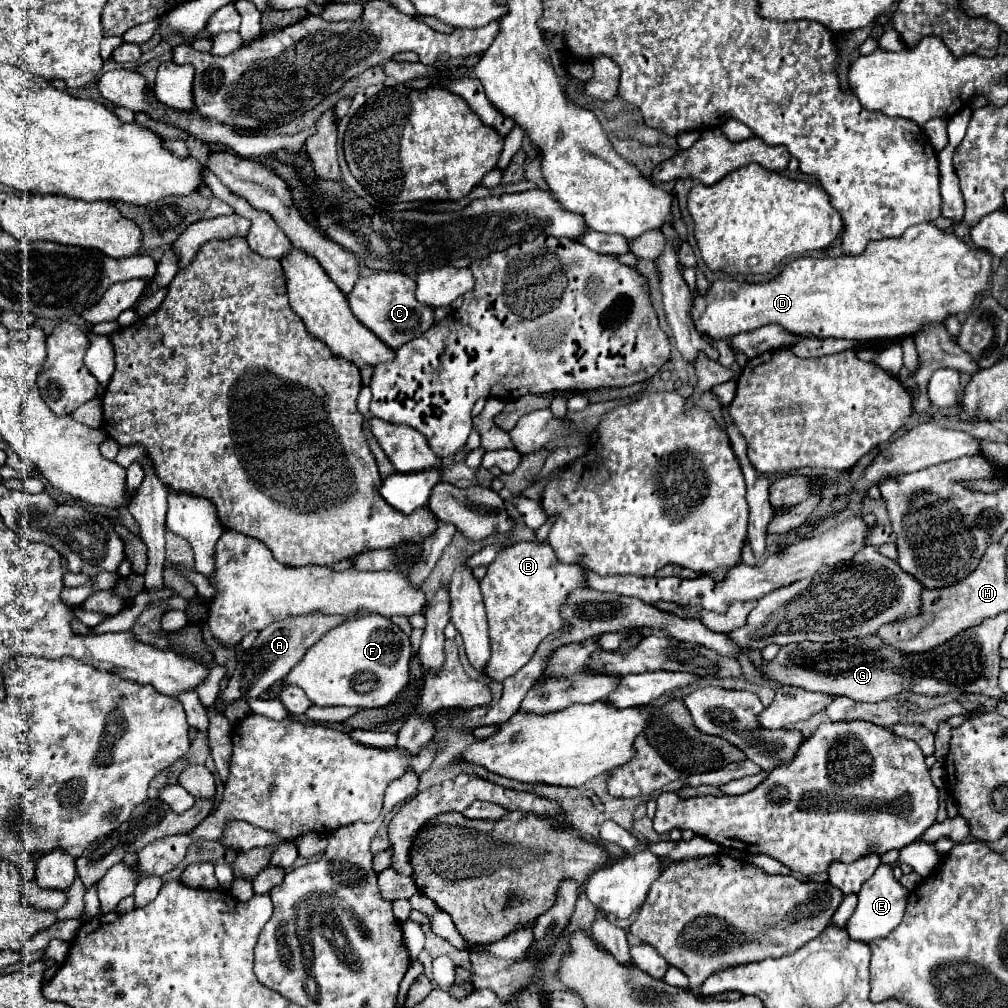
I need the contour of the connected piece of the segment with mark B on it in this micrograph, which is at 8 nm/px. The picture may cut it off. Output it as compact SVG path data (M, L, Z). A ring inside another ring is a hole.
M519 542L499 552L499 556L489 564L487 574L481 580L493 648L491 660L485 668L487 678L503 682L505 678L513 676L533 658L539 642L545 636L565 626L559 614L559 604L565 602L571 590L585 586L583 576L583 566L559 562L547 542Z

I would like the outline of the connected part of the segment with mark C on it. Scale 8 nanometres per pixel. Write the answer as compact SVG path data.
M377 272L367 278L359 278L353 292L347 296L349 306L359 322L363 322L379 340L383 340L389 348L397 350L401 344L407 344L409 340L425 334L429 326L433 326L435 316L433 308L421 304L413 292L415 292L415 280L411 280L405 274L399 272Z

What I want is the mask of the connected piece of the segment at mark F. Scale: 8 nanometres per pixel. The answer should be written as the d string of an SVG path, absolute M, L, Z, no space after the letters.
M365 614L345 620L341 626L329 630L305 656L301 662L285 676L283 686L299 686L305 690L315 706L359 706L359 708L379 708L389 704L409 680L409 660L413 656L411 642L407 634L395 626L389 618L381 614Z

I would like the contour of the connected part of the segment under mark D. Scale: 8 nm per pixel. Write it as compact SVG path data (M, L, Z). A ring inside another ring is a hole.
M925 222L925 224L915 224L913 228L907 228L905 234L901 234L899 238L885 238L885 240L879 240L879 242L869 242L867 248L857 256L843 254L843 256L837 256L837 258L795 258L769 282L757 282L755 284L755 282L739 282L735 278L719 278L709 286L707 296L703 296L699 290L695 290L693 306L691 306L691 320L693 320L693 326L697 328L699 334L705 334L713 340L719 340L719 338L725 340L729 336L735 336L735 334L741 334L741 332L751 332L751 330L757 330L757 328L767 326L767 324L779 324L787 332L797 334L797 336L805 336L805 338L845 338L845 340L859 340L859 342L881 340L881 338L893 340L893 338L903 338L907 334L915 334L923 324L943 322L951 314L961 314L961 312L971 310L975 298L987 286L989 272L991 272L991 256L985 250L973 250L965 242L961 242L955 234L943 234L935 224Z

